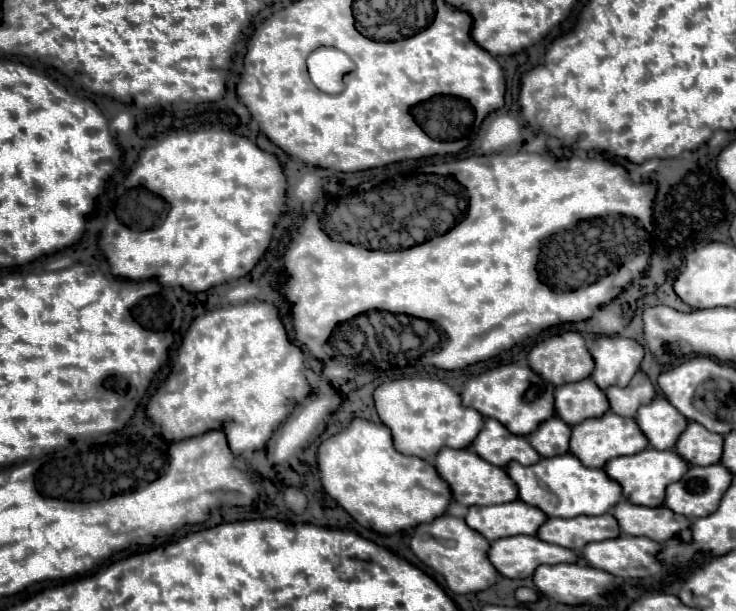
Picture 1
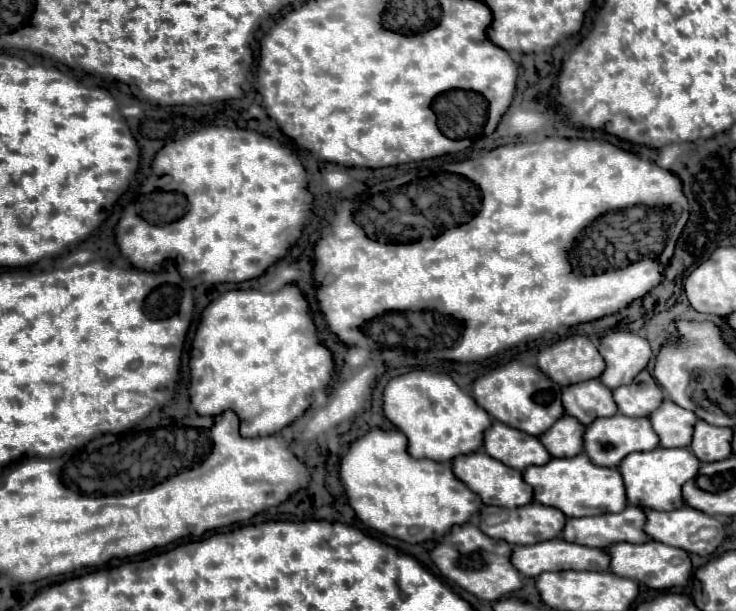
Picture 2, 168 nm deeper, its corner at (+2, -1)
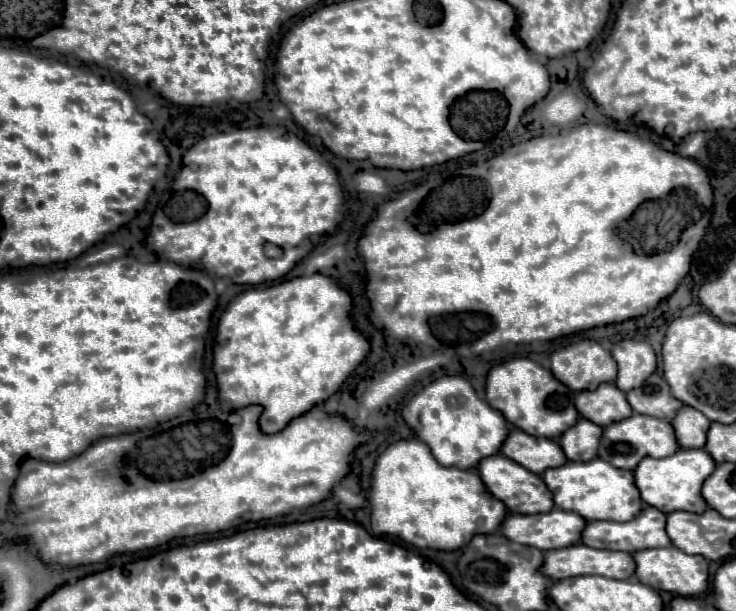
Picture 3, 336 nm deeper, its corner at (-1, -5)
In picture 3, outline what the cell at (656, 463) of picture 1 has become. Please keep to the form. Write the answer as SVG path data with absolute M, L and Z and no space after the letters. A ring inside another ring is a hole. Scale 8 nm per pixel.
M682 448L676 454L666 458L644 458L634 470L634 476L636 476L636 486L646 504L662 510L664 514L670 514L676 510L702 514L708 508L706 500L702 498L702 484L714 472L714 468L716 468L716 462L706 450Z

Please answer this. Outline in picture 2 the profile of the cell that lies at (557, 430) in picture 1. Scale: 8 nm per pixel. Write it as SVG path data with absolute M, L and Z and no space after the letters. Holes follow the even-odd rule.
M565 414L539 440L553 458L569 458L583 450L583 430L583 424Z

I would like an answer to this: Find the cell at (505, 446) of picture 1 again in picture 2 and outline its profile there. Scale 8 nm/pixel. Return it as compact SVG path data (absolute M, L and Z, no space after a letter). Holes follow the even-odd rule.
M495 420L491 428L485 432L483 450L491 458L515 470L547 464L551 458L547 450L543 450L543 444L539 442L537 436L509 428L499 420Z

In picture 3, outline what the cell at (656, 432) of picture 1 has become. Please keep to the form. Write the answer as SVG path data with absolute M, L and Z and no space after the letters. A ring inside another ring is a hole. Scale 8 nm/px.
M682 406L672 420L676 438L682 448L704 448L710 420L692 406Z

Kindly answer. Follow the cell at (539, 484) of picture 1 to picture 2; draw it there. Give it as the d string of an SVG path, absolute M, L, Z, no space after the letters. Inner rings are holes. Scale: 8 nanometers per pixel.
M587 454L573 458L551 458L543 466L529 466L523 472L523 480L533 488L533 500L561 510L565 516L587 516L603 512L619 512L627 506L623 478L617 468L603 468L591 464Z

